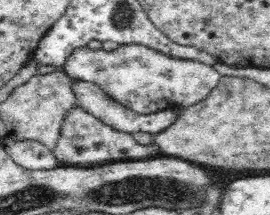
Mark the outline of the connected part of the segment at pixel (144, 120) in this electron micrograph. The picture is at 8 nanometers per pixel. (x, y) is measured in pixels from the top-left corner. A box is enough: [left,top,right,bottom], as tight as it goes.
[72,80,180,136]

